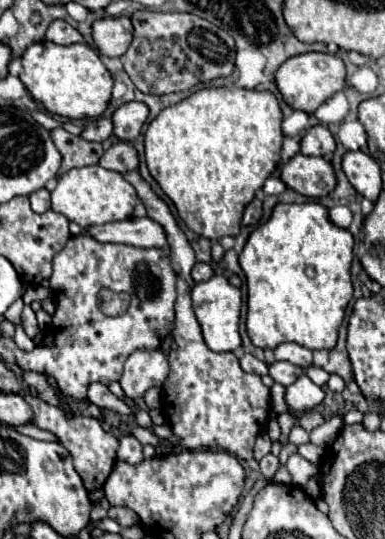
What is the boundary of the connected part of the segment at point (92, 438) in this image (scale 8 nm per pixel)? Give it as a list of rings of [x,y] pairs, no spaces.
[[[25,395],[25,401],[33,409],[33,425],[37,425],[39,429],[51,431],[59,439],[59,443],[71,453],[71,457],[75,461],[75,471],[81,475],[81,479],[85,483],[85,489],[87,491],[101,489],[105,485],[105,479],[113,471],[113,465],[115,465],[113,461],[117,457],[119,439],[113,433],[105,431],[97,419],[75,417],[75,415],[67,417],[59,407],[47,405],[45,401],[41,401],[37,397],[31,397],[31,395]]]

